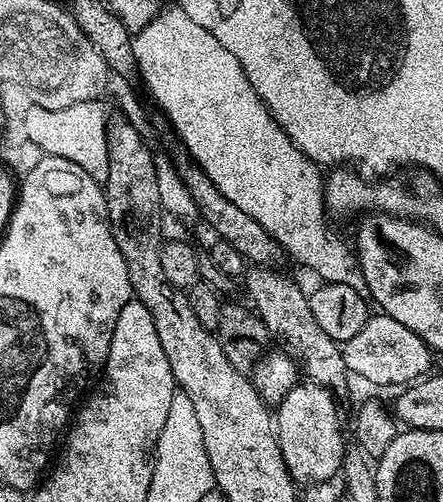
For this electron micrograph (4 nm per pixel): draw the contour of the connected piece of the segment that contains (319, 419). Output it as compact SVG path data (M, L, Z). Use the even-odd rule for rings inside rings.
M306 380L294 386L276 408L274 419L278 445L291 478L299 485L319 484L341 471L346 448L334 398L333 391Z

